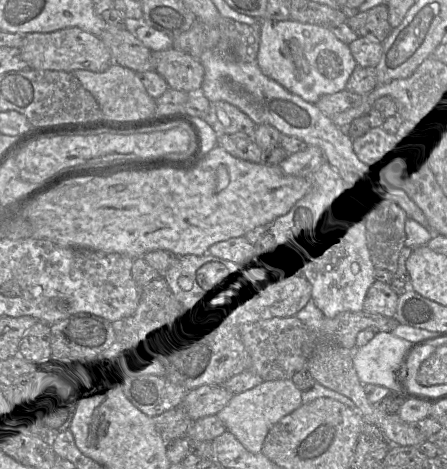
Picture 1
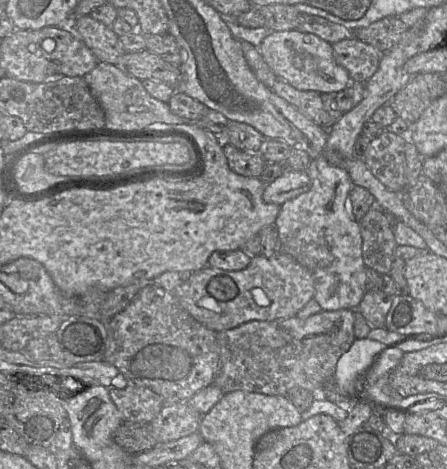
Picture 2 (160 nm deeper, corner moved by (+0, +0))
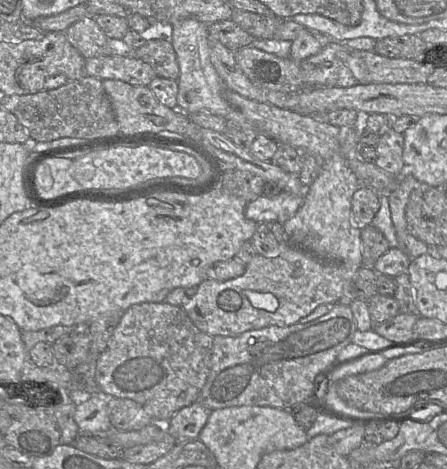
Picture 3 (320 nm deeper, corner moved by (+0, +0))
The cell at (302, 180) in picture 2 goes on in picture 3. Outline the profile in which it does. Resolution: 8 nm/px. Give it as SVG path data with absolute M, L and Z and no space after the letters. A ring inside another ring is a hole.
M281 191L277 196L268 198L260 195L247 203L245 217L257 224L277 222L284 224L293 217L302 204L302 196Z

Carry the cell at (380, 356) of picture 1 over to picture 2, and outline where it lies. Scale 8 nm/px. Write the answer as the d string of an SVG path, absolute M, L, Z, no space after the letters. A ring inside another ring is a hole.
M369 337L354 340L349 350L339 358L333 376L333 384L340 394L348 397L354 393L358 375L371 364L383 346Z

